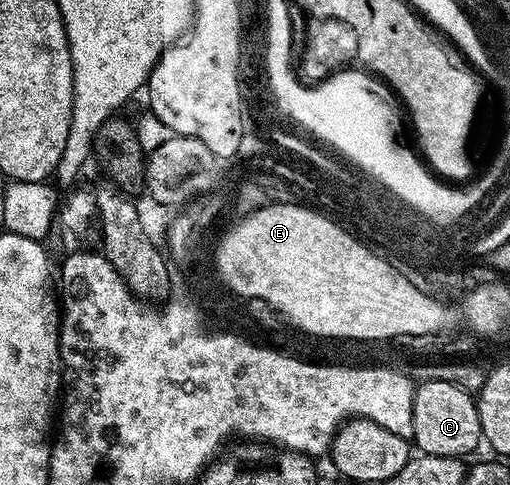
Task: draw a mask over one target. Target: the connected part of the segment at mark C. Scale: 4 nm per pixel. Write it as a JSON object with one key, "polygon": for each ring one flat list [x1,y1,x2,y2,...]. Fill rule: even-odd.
{"polygon":[[422,381,413,390,412,444,421,453,464,458,478,444,482,444,481,424,476,400,455,383]]}

